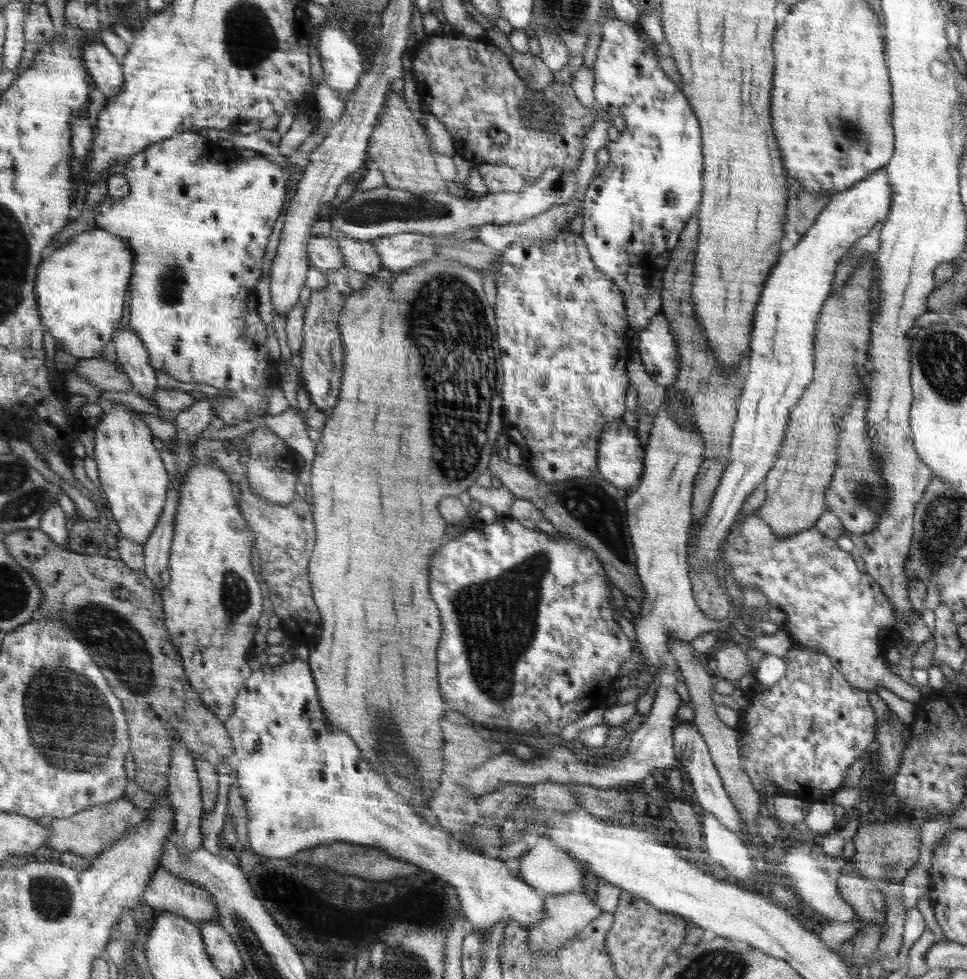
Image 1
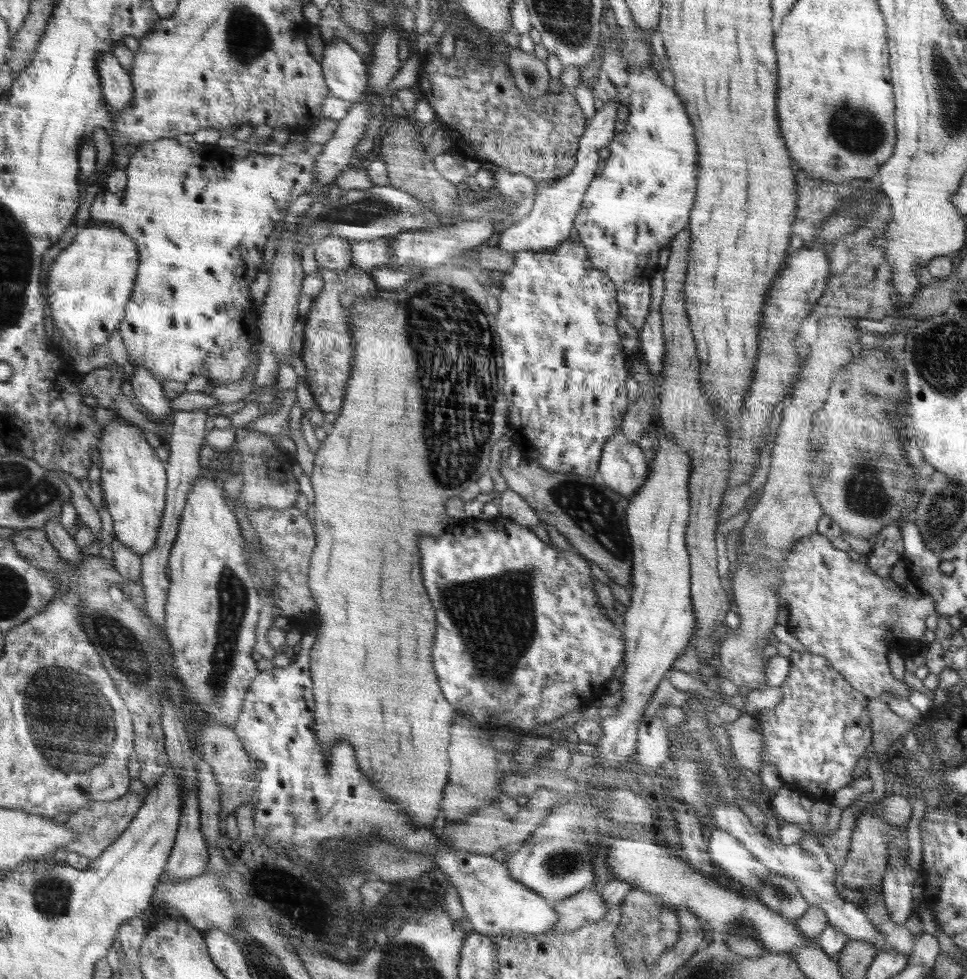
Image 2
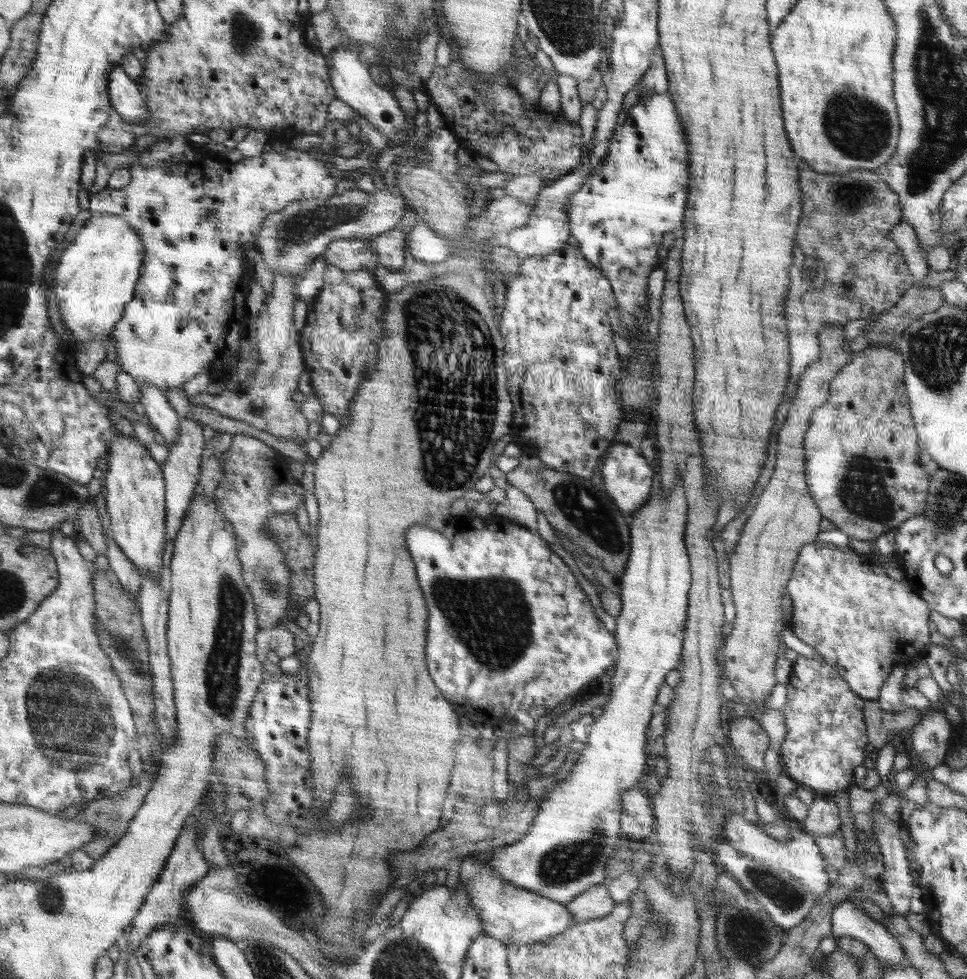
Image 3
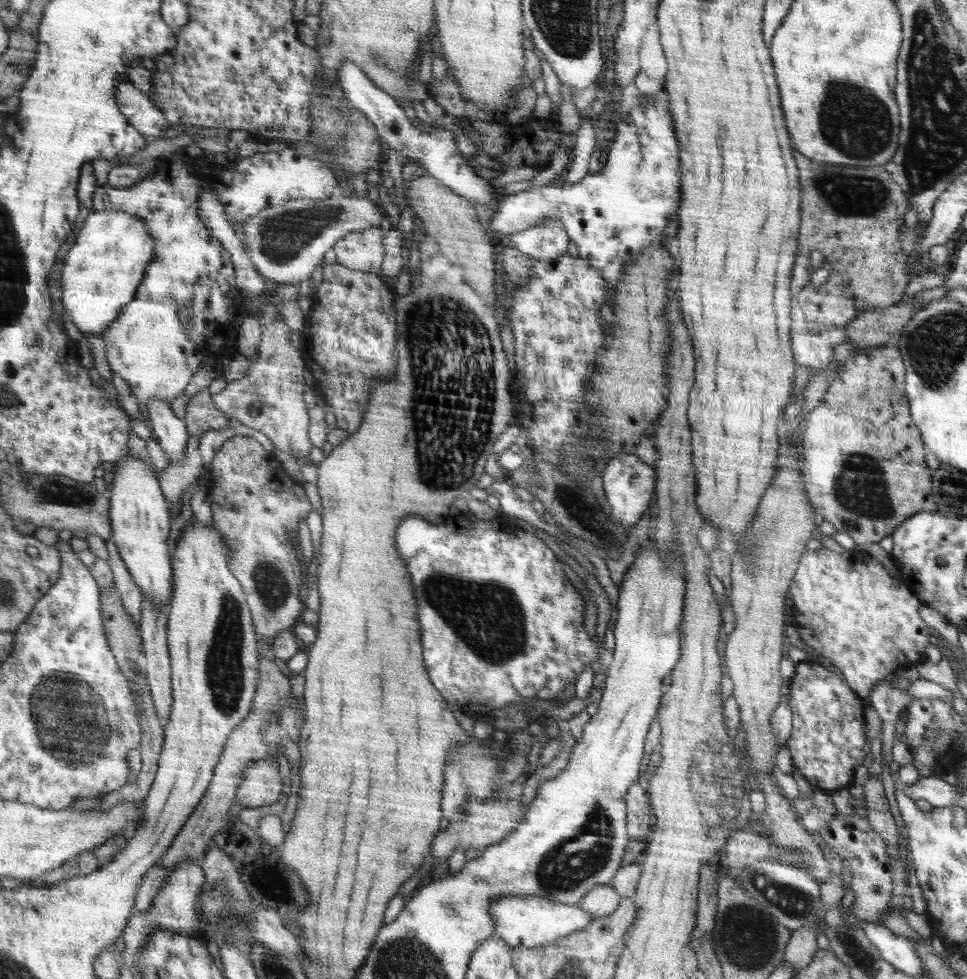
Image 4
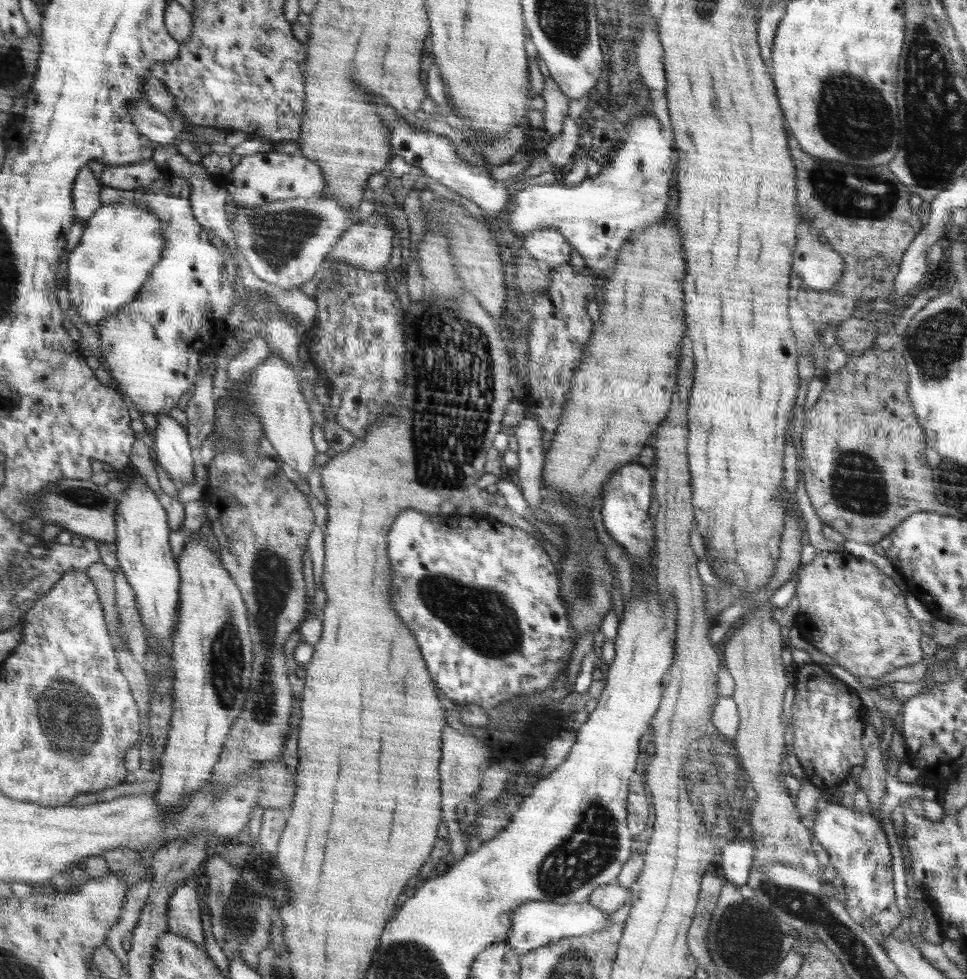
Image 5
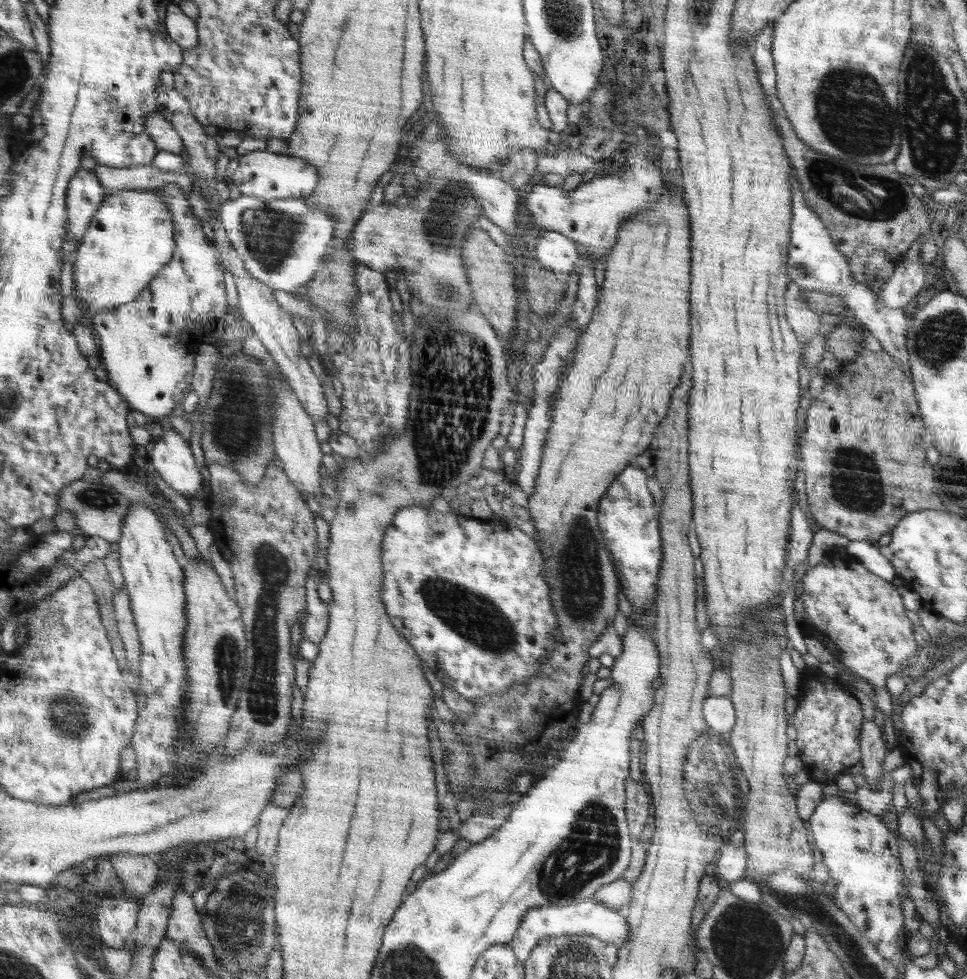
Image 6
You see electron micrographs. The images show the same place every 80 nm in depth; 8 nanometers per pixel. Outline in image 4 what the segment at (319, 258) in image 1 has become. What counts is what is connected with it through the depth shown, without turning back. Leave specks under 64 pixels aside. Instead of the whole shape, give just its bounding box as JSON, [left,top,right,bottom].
[330,229,386,272]

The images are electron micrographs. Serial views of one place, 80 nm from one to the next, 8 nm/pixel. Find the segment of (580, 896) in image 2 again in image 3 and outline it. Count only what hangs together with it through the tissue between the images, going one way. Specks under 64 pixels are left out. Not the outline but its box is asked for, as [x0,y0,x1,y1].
[565,886,616,923]

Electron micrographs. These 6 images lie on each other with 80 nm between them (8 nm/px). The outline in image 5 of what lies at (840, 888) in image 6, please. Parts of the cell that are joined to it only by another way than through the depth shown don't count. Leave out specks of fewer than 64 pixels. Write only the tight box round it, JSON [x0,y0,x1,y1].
[811,802,903,942]

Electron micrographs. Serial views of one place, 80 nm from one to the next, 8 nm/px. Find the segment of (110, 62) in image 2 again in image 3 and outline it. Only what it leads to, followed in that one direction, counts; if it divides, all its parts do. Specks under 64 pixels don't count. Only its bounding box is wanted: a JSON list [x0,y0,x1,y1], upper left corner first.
[108,65,149,126]

